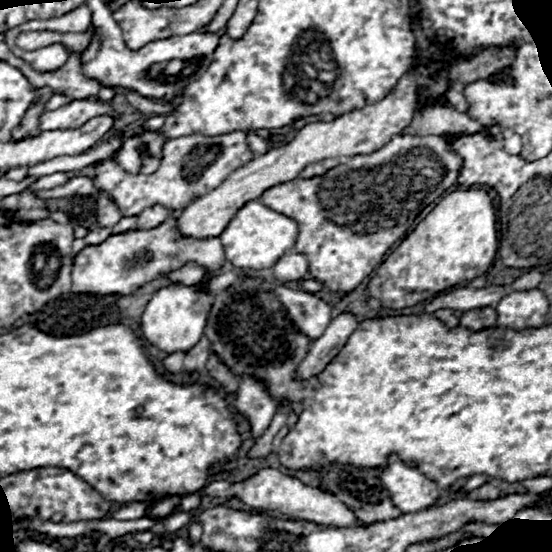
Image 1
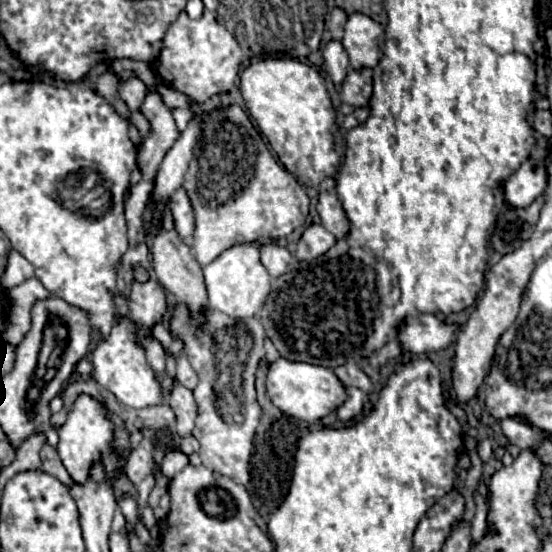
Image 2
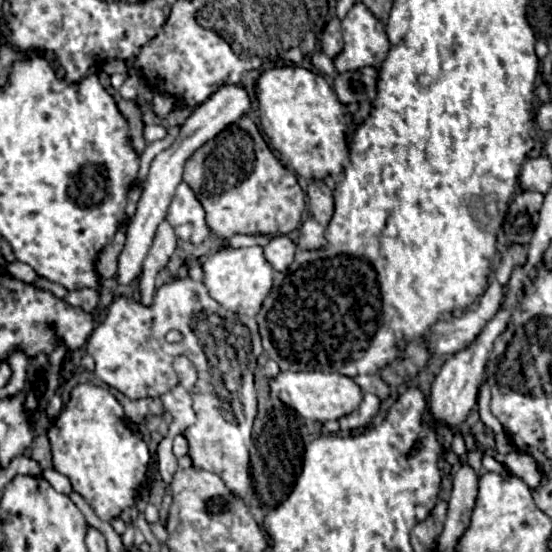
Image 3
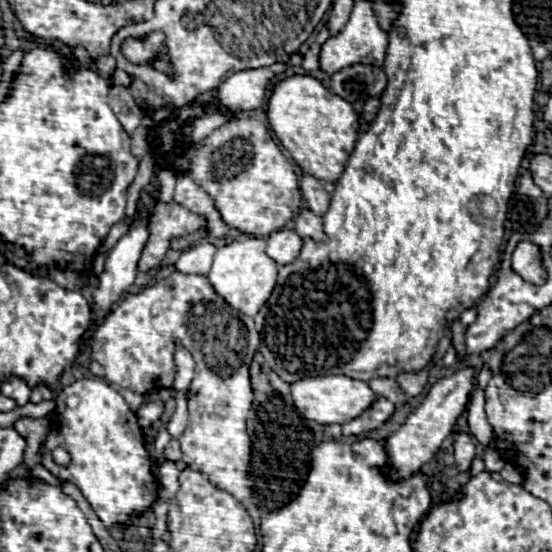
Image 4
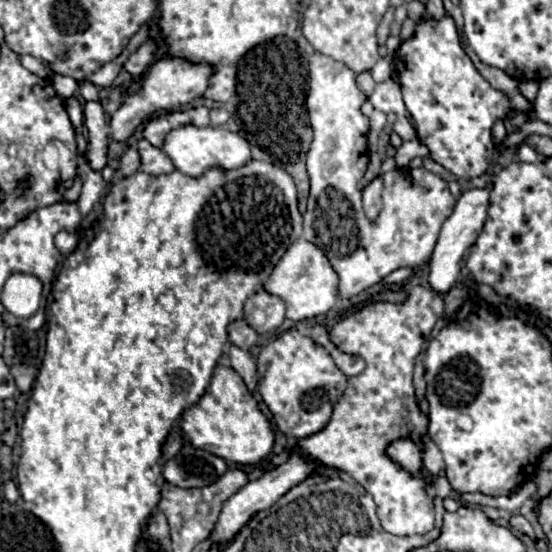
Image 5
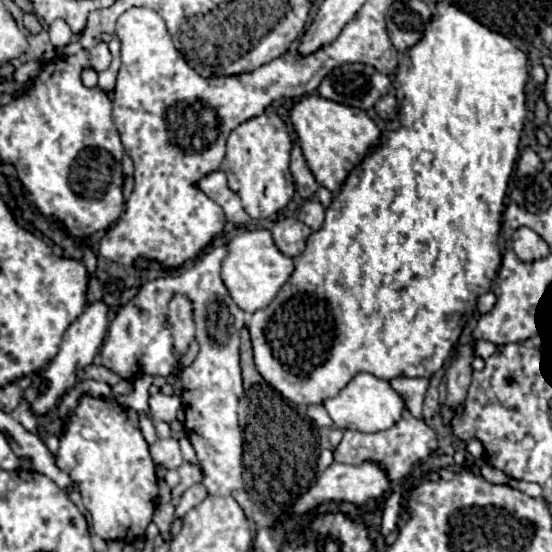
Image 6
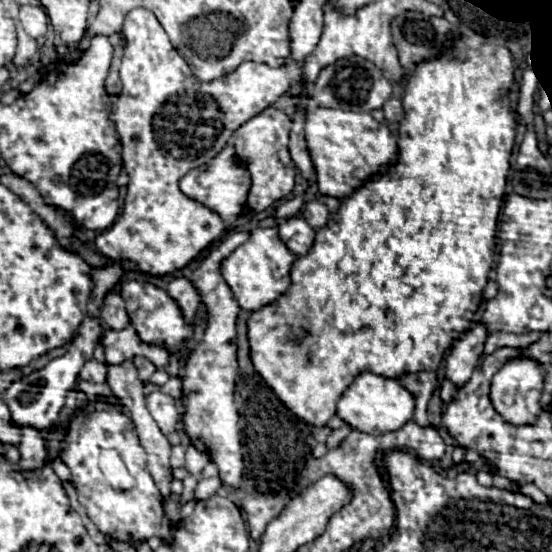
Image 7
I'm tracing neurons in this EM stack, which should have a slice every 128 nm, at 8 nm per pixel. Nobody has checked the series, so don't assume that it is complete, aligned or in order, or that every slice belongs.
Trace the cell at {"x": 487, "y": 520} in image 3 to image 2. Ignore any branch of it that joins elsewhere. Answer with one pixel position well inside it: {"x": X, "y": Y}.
{"x": 513, "y": 491}

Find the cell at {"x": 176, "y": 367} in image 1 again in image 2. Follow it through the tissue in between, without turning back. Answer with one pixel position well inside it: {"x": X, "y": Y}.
{"x": 355, "y": 398}

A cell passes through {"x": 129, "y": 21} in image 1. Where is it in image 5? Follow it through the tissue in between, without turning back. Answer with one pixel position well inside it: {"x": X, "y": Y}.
{"x": 527, "y": 154}

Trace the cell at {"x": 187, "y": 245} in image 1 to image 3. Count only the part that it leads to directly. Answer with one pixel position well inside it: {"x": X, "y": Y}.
{"x": 131, "y": 349}

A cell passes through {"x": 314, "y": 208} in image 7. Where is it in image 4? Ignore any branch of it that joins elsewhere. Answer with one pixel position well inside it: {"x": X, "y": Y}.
{"x": 308, "y": 226}

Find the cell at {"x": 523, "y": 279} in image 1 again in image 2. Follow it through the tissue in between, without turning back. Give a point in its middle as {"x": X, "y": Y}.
{"x": 338, "y": 18}

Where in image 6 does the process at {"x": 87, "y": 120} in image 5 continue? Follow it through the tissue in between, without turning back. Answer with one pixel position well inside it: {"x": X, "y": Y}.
{"x": 458, "y": 377}

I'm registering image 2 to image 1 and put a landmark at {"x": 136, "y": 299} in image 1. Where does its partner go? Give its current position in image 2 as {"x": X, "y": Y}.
{"x": 267, "y": 418}

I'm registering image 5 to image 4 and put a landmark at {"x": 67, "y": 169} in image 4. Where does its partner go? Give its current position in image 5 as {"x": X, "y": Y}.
{"x": 484, "y": 385}

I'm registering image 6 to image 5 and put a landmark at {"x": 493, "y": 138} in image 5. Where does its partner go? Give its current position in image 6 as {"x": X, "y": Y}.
{"x": 60, "y": 416}

